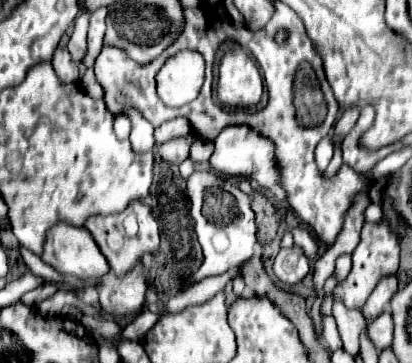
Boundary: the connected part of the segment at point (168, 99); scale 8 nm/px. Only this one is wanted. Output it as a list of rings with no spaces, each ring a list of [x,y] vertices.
[[[183,50],[167,59],[156,75],[156,89],[165,106],[185,106],[193,102],[203,86],[203,56],[195,50]]]

